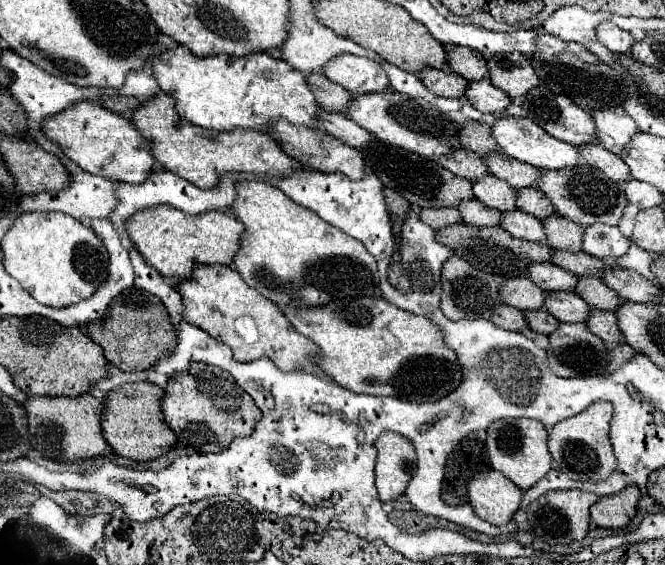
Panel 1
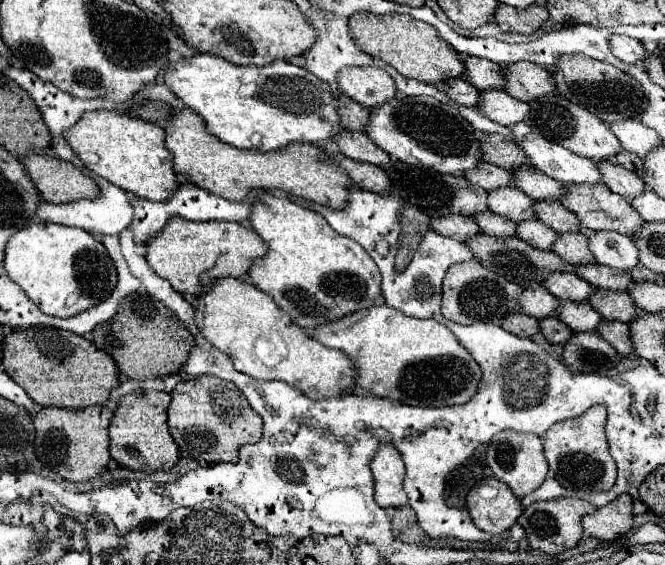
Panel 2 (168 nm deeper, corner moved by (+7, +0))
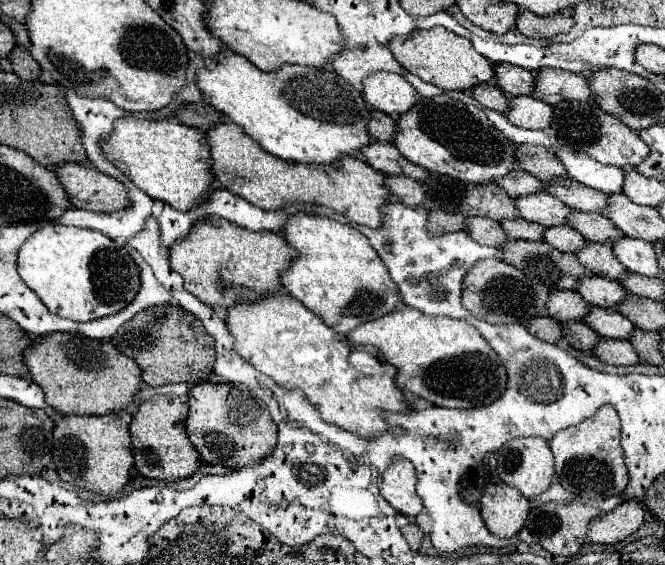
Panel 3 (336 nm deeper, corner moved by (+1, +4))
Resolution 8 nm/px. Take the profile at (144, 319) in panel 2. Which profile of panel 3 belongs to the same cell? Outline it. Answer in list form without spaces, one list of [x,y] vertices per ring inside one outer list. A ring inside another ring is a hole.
[[[155,305],[137,313],[131,321],[119,327],[115,337],[111,337],[111,343],[139,365],[141,379],[151,387],[181,381],[205,381],[215,361],[215,345],[211,335],[207,335],[195,315],[189,315],[189,311],[177,305]]]

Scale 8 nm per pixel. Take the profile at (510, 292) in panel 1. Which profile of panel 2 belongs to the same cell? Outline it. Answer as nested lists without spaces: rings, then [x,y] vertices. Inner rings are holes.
[[[545,287],[541,289],[525,289],[523,295],[519,297],[519,311],[535,317],[535,319],[545,319],[557,315],[559,309],[559,299],[551,295]]]

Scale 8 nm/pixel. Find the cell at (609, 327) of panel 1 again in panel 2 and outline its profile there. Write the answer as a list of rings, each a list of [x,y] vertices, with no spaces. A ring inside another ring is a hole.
[[[603,321],[599,327],[599,335],[613,345],[613,349],[621,357],[631,357],[633,355],[633,345],[631,345],[631,335],[629,335],[629,325],[621,321]]]

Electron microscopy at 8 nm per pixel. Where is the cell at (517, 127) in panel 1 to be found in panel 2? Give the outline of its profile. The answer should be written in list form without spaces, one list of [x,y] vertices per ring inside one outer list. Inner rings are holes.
[[[529,135],[517,143],[531,159],[531,165],[561,183],[601,183],[597,163],[569,153],[565,147],[547,141],[543,135]]]

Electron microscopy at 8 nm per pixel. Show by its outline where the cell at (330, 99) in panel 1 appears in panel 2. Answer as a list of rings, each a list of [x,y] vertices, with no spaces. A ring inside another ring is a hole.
[[[341,97],[339,99],[339,115],[341,115],[343,129],[349,129],[349,131],[365,131],[367,123],[369,123],[371,109],[369,107],[357,107],[357,103],[353,99]]]

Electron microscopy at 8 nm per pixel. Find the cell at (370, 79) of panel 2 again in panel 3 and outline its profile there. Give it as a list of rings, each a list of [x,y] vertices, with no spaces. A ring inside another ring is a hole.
[[[375,71],[363,79],[363,97],[377,111],[387,115],[405,113],[415,105],[415,89],[403,75],[389,71]]]

